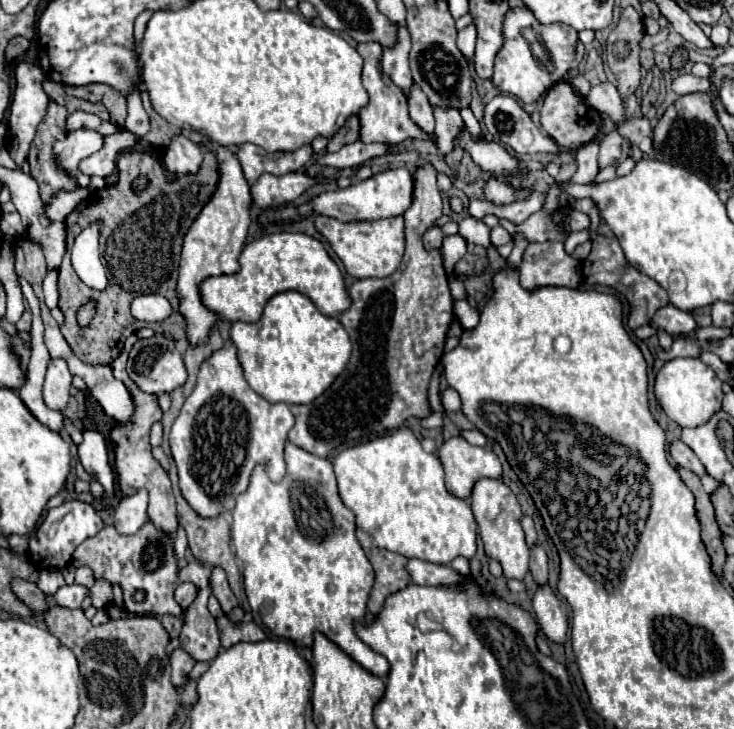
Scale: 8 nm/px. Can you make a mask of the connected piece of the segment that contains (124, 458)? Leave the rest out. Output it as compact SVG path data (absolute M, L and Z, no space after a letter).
M132 334L124 343L124 348L120 353L120 358L116 362L110 364L114 376L118 380L122 380L134 402L136 402L136 414L132 416L132 422L126 422L126 424L120 424L112 430L112 440L116 442L116 474L118 474L118 484L120 484L120 490L124 496L132 496L136 494L140 488L146 488L148 494L150 494L150 508L148 508L148 518L150 522L160 528L164 534L172 536L174 538L174 532L178 528L178 518L176 518L176 502L174 502L174 496L172 496L172 486L170 486L170 480L168 480L168 474L162 470L162 466L152 458L152 452L150 452L150 442L148 442L148 432L150 432L150 426L154 424L154 410L156 410L156 422L162 418L162 410L158 406L158 398L156 394L146 394L142 392L132 380L130 376L126 374L126 366L132 346L138 340L136 334Z

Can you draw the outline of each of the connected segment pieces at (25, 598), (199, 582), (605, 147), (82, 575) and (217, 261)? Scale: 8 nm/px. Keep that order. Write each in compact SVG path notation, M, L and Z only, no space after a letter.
M14 578L14 580L12 580L12 592L14 592L26 606L30 606L32 610L36 610L36 620L44 618L44 610L48 608L48 604L46 604L44 592L42 592L36 584L32 584L32 582L28 582L28 580L22 580L22 578Z
M190 562L180 570L178 578L180 582L192 582L196 588L206 588L210 582L210 574L212 574L212 566L202 562Z
M614 130L610 134L604 136L604 140L600 142L600 152L598 152L598 166L610 166L614 164L620 156L622 156L622 136Z
M80 566L76 570L76 584L82 584L86 588L94 586L94 576L92 576L92 570L88 570L88 566Z
M216 148L216 158L220 162L220 182L218 190L212 196L212 202L204 206L204 210L198 214L196 222L190 226L184 246L182 246L182 258L178 266L178 286L176 294L180 298L180 314L186 322L186 338L190 346L202 346L208 342L212 326L220 320L220 316L212 310L208 310L202 304L200 298L200 282L210 276L222 276L222 274L236 274L240 270L238 256L244 248L248 226L250 226L250 186L242 174L240 162L236 162L236 156L224 148Z

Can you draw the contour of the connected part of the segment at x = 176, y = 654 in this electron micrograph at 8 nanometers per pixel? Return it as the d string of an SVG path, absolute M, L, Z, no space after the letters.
M176 648L170 654L170 664L172 664L172 684L182 686L186 682L188 672L194 668L196 660L184 648Z

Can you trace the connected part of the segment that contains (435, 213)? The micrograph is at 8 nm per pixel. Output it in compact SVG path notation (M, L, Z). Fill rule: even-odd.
M424 164L412 170L414 190L412 190L412 206L404 212L406 252L400 268L392 276L356 280L348 288L352 296L352 306L338 316L338 322L346 328L352 342L352 356L346 370L314 402L304 406L290 406L296 424L292 426L288 440L310 454L328 456L338 448L378 438L380 434L402 426L404 420L410 416L422 420L432 414L432 408L428 404L428 386L432 372L442 358L448 326L454 320L452 312L454 298L448 288L448 276L442 266L442 254L440 250L426 250L422 246L422 234L430 226L434 226L436 220L442 216L442 198L436 186L436 174L438 172L432 164Z

